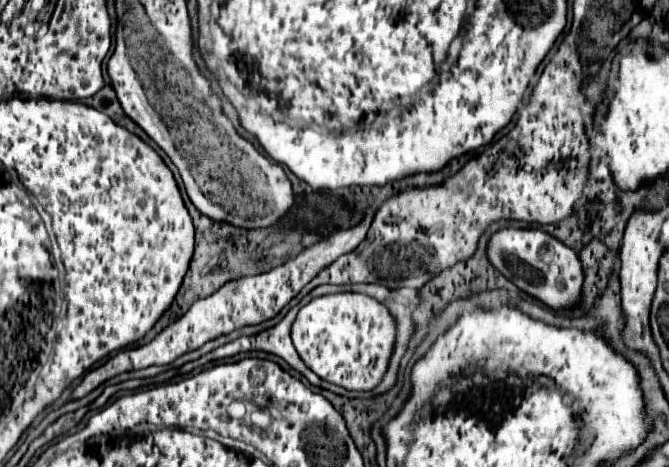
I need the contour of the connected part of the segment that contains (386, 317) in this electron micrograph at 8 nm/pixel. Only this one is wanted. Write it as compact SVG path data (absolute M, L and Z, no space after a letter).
M361 293L323 295L297 313L291 341L303 363L321 379L349 391L371 391L383 377L395 343L395 323L387 307Z

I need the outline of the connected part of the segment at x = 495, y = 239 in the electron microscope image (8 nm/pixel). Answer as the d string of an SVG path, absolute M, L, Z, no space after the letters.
M507 227L495 231L487 243L487 257L503 277L553 309L573 307L581 297L583 271L577 253L541 229Z

